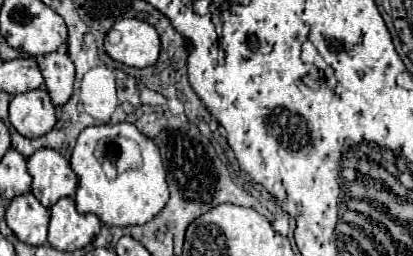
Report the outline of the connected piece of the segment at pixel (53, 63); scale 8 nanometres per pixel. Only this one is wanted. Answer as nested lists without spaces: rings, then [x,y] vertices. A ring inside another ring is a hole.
[[[51,52],[39,60],[39,70],[45,78],[45,88],[51,96],[55,108],[61,108],[73,94],[73,80],[75,80],[75,66],[69,54]]]

